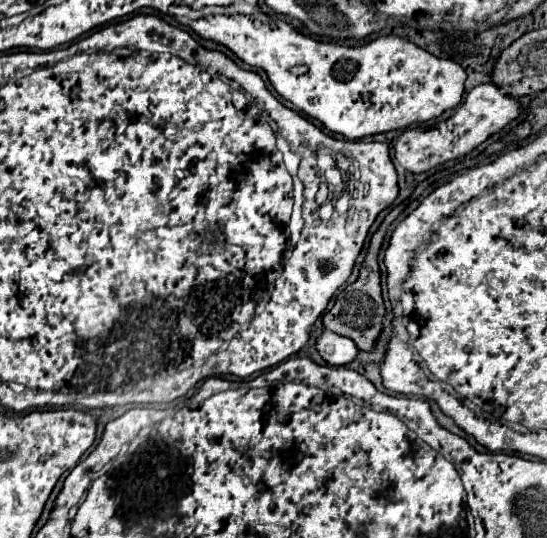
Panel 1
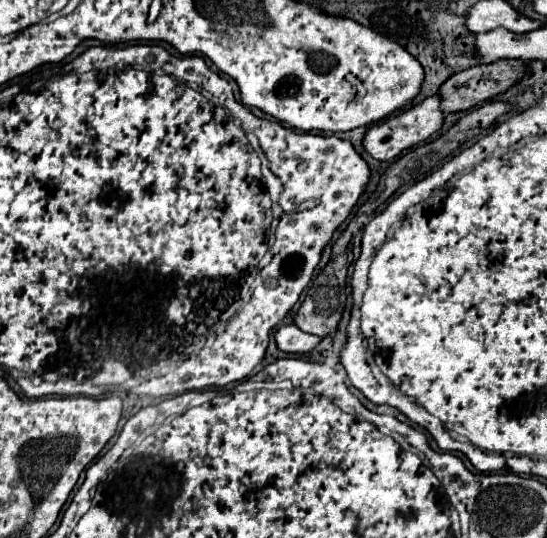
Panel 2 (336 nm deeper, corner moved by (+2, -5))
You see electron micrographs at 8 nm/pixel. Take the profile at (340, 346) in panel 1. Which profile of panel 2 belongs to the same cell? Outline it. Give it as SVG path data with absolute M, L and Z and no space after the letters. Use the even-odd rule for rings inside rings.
M282 325L276 331L276 343L286 353L310 353L320 341L318 335L304 333L296 325Z

